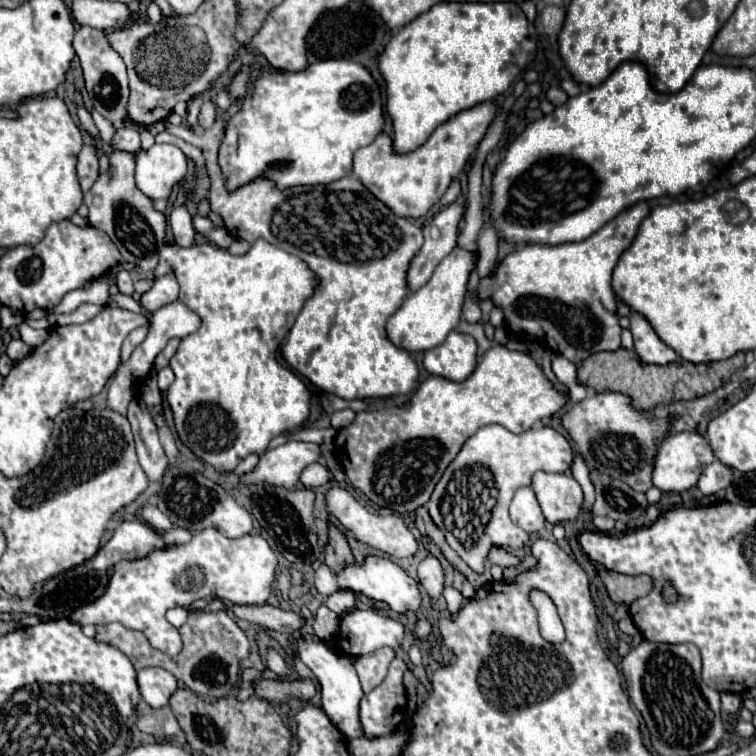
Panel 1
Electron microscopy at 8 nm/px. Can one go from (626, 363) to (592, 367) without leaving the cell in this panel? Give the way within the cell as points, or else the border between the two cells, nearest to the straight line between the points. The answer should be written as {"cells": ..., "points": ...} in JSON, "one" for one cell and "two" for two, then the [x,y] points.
{"cells":"one","points":[[610,373]]}

